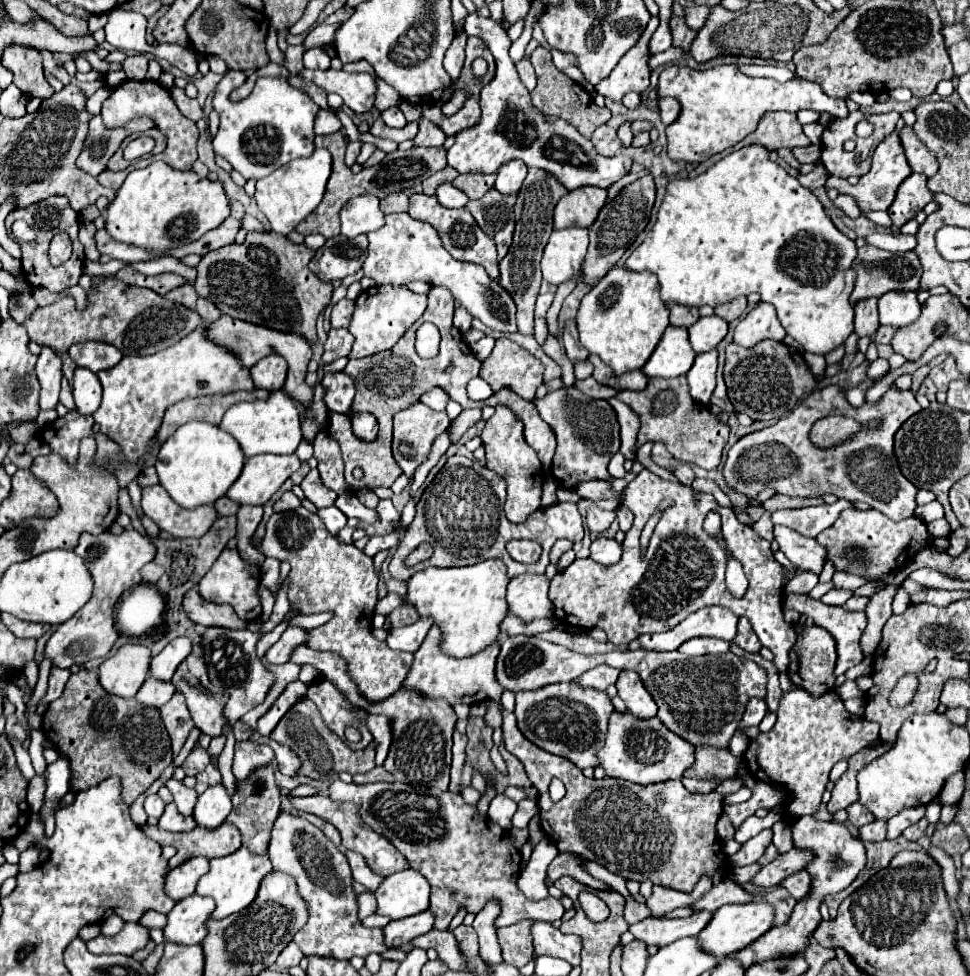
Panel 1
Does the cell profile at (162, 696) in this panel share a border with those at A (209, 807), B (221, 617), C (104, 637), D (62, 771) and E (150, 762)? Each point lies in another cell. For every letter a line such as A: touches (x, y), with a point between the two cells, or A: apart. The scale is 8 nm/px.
A: apart
B: apart
C: apart
D: apart
E: touches (145, 704)

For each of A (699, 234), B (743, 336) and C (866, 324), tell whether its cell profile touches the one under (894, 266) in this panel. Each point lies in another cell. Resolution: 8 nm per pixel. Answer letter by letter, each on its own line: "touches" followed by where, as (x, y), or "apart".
A: touches (855, 278)
B: apart
C: touches (865, 298)

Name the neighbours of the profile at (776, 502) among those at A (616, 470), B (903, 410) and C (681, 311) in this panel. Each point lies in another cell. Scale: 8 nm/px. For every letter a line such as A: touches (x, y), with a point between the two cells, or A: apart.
A: apart
B: touches (798, 496)
C: apart

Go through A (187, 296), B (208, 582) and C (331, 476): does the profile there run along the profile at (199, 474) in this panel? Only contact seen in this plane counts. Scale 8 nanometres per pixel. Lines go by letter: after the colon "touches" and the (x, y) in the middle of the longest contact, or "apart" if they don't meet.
A: apart
B: apart
C: apart

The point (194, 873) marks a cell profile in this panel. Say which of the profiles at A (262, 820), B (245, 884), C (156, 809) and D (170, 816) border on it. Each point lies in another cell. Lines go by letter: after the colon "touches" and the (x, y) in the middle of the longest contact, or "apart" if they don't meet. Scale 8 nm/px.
A: apart
B: touches (203, 875)
C: apart
D: apart

